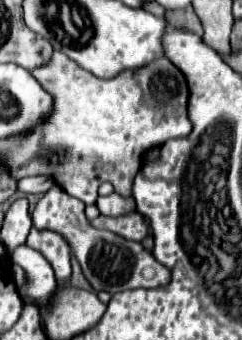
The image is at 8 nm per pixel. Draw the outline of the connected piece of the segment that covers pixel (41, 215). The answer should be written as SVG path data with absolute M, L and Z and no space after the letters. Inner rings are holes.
M51 187L41 201L37 203L35 211L33 211L33 225L37 229L49 229L55 233L61 234L71 247L71 251L81 263L83 275L87 277L91 287L95 291L107 291L107 293L119 293L119 291L127 291L127 289L137 289L137 287L145 287L145 289L155 289L155 287L165 287L171 283L171 273L167 267L163 267L149 251L145 251L141 247L141 243L135 241L127 241L115 233L109 231L99 231L93 229L83 213L85 203L81 203L79 199L69 197L67 193L63 193L63 189L59 187ZM145 267L153 267L155 269L155 277L145 279L143 277L143 269Z

